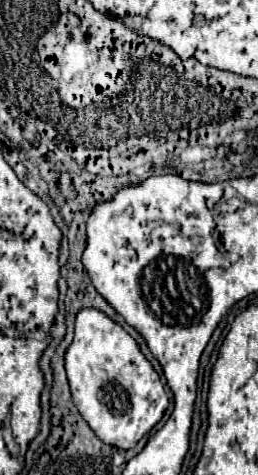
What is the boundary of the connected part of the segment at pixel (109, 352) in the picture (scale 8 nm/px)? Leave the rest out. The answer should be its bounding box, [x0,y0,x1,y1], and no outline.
[65,308,169,450]

